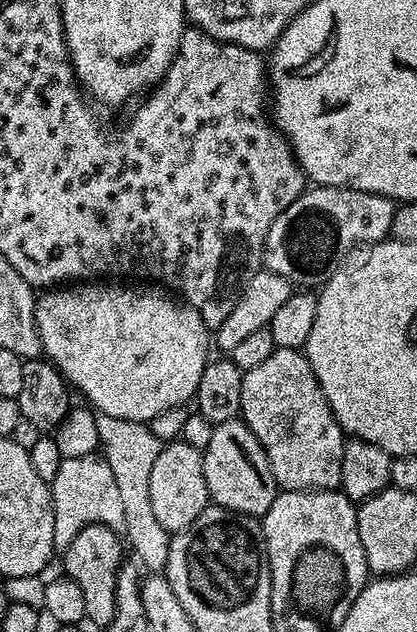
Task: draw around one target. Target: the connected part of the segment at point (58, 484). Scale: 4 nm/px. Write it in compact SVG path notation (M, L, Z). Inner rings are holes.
M92 455L81 458L63 458L57 475L50 481L53 499L53 539L56 550L67 548L85 527L108 525L110 529L122 531L125 527L124 506L121 503L113 471L102 456Z

